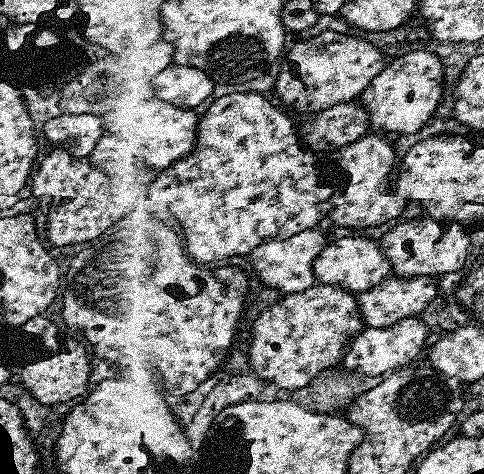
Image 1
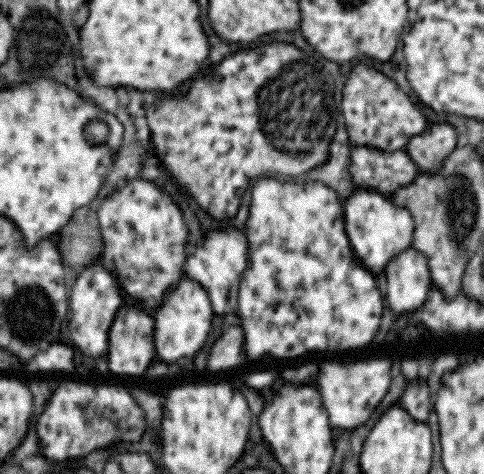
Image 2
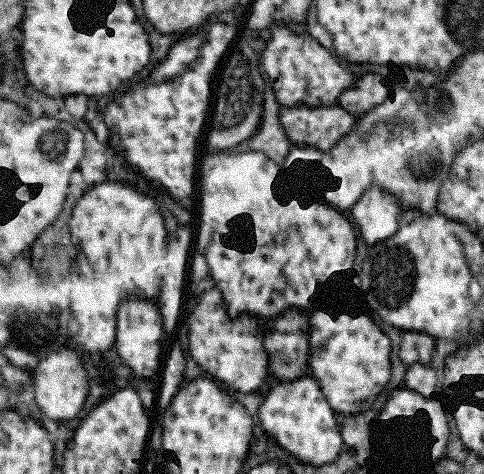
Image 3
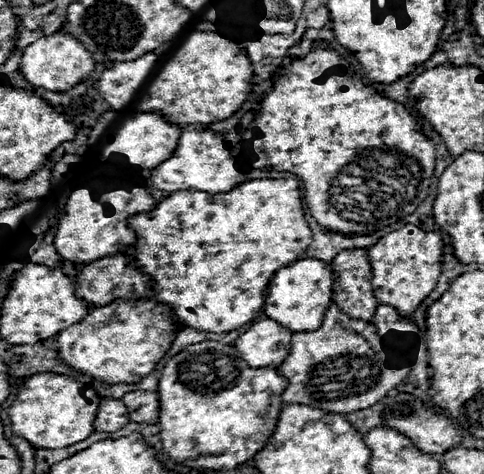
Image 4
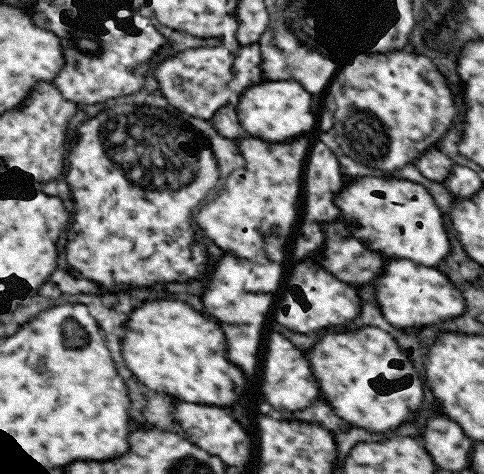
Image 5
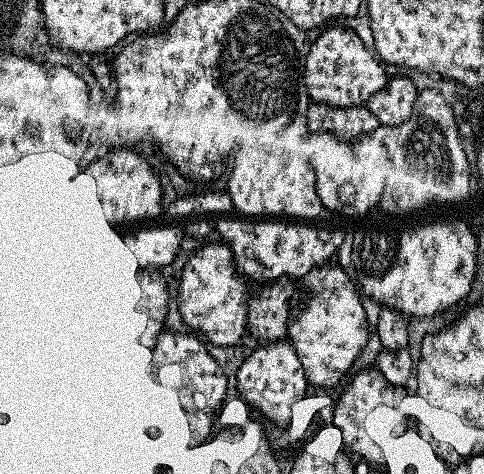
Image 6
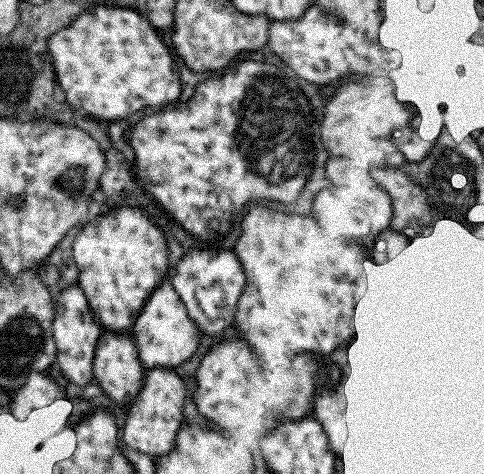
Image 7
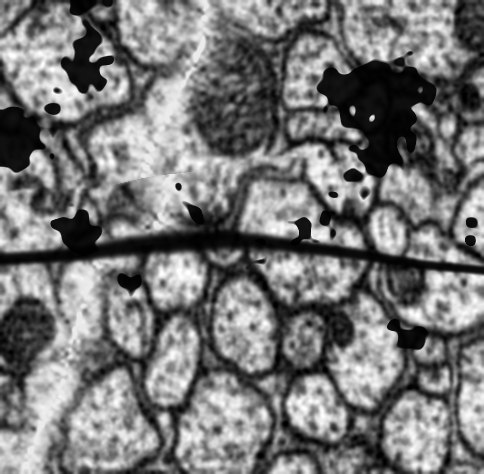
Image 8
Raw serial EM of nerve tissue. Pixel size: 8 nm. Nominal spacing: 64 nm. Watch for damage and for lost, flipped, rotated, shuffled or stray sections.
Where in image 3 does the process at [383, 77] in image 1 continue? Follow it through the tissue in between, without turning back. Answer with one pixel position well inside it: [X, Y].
[296, 416]

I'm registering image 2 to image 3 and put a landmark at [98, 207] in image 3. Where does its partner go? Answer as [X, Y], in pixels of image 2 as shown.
[128, 201]

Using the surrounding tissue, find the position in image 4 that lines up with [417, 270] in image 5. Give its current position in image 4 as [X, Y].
[64, 320]

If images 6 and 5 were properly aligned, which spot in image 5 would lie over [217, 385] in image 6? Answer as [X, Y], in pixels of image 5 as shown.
[381, 341]

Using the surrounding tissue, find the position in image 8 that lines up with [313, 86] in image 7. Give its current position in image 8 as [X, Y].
[269, 46]

